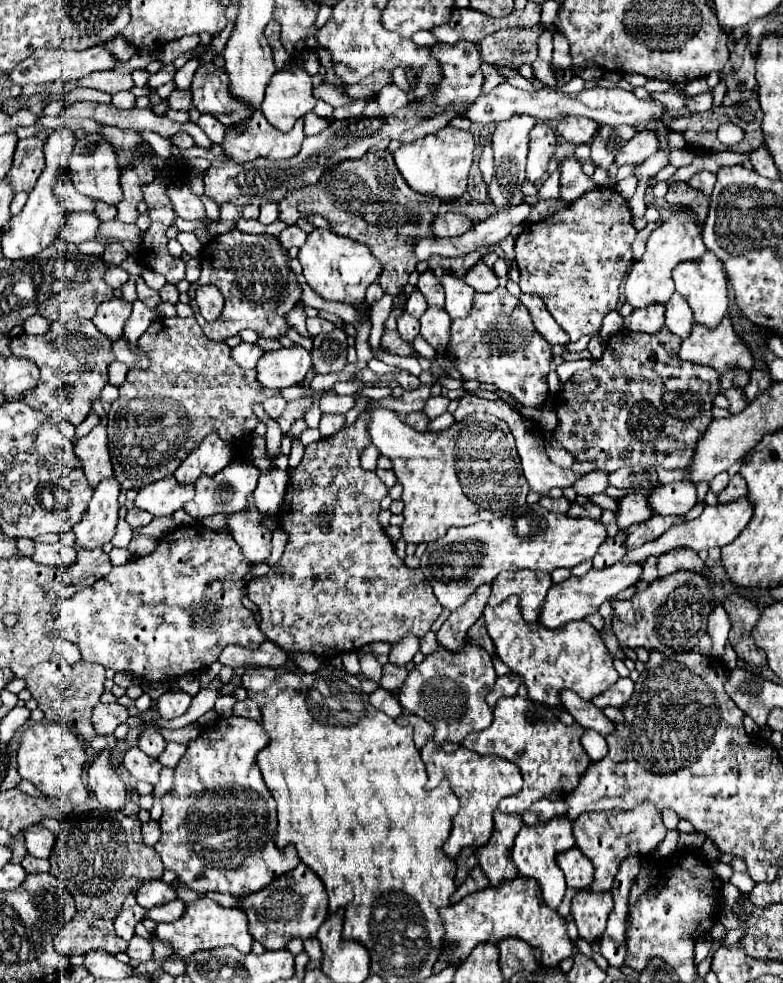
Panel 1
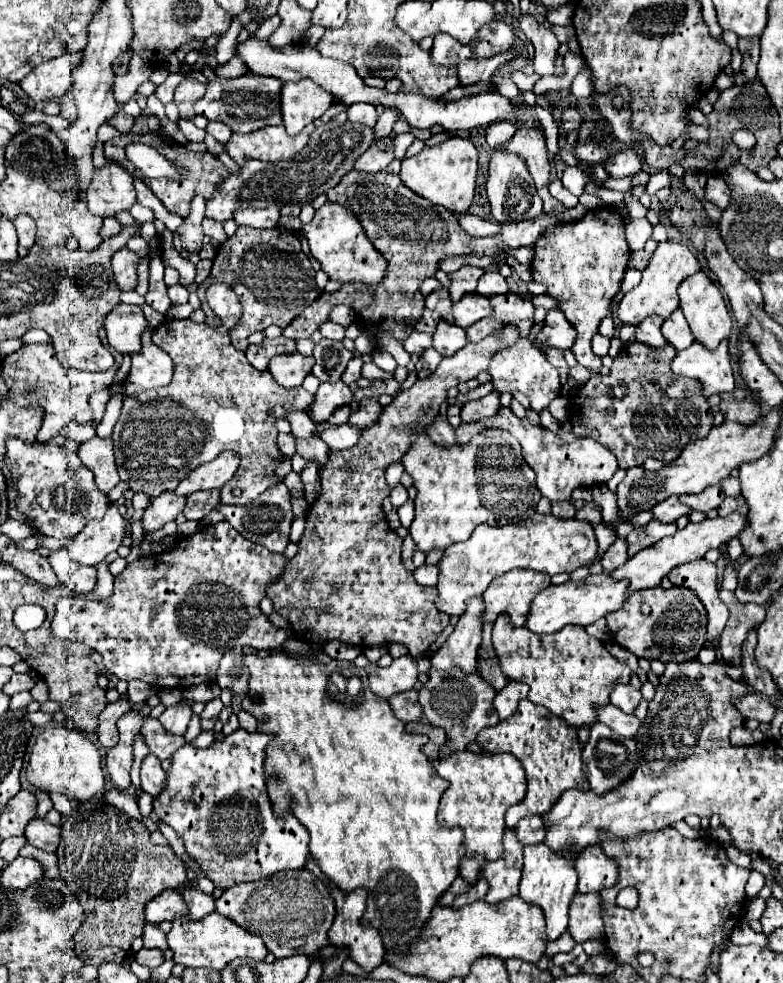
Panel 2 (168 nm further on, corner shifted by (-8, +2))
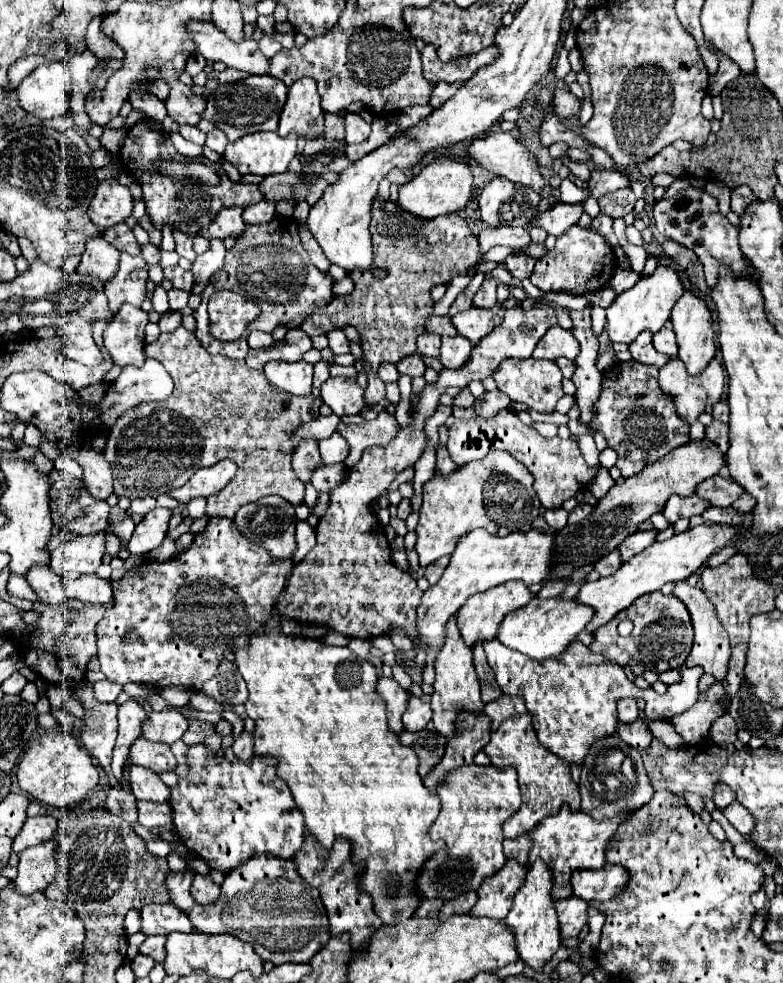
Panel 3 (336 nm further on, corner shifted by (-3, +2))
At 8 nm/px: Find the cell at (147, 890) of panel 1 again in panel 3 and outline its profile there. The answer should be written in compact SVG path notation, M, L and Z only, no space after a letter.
M149 903L141 909L141 933L145 935L169 935L173 931L191 933L193 925L181 909L173 903Z

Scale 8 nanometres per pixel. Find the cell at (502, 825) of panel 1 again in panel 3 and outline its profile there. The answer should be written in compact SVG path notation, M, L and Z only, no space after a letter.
M507 859L503 869L499 869L493 877L481 883L481 887L477 889L479 899L469 911L469 915L505 919L513 905L513 897L521 887L521 881L525 881L525 873L527 871L517 861Z

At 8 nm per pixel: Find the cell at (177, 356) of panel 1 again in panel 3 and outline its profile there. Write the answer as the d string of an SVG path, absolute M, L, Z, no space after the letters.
M179 327L173 333L161 333L157 341L145 345L145 355L163 363L163 367L175 381L175 391L163 403L147 403L127 411L123 417L117 419L117 423L109 431L105 459L113 469L115 493L119 497L129 497L129 499L159 497L167 489L177 487L173 485L177 477L191 477L193 471L197 471L199 467L211 467L221 459L231 459L237 463L238 472L221 493L207 499L205 512L207 517L233 519L241 505L259 501L261 497L267 495L285 497L285 501L289 501L291 505L303 503L305 485L295 477L291 469L291 455L299 447L299 441L295 441L293 435L303 423L309 423L315 417L319 417L319 407L321 407L319 397L313 395L297 397L291 393L283 393L281 389L273 387L267 381L263 371L249 369L245 365L245 359L209 355L201 347L197 337L185 327Z

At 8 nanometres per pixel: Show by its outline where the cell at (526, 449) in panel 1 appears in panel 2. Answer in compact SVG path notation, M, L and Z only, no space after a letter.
M500 407L500 411L494 417L486 417L486 423L482 423L482 421L460 423L460 427L456 427L456 441L468 443L484 427L506 429L520 441L522 457L536 473L536 487L550 501L568 501L572 489L594 487L594 485L606 483L618 471L618 463L616 463L614 453L610 453L610 449L596 443L594 439L582 437L582 439L576 439L574 443L566 443L556 433L552 433L544 427L532 425L528 419L518 419L508 407Z

